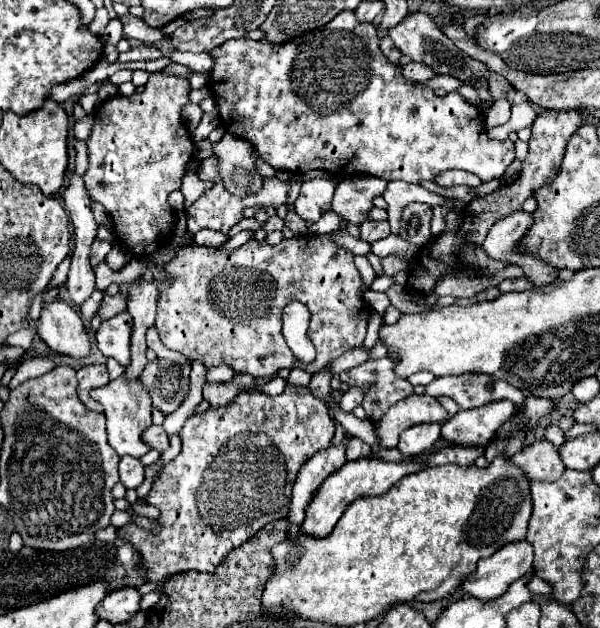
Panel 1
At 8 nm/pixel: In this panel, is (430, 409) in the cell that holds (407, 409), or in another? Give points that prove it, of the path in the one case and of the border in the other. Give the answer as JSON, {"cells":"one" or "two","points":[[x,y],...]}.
{"cells":"one","points":[[419,406]]}

